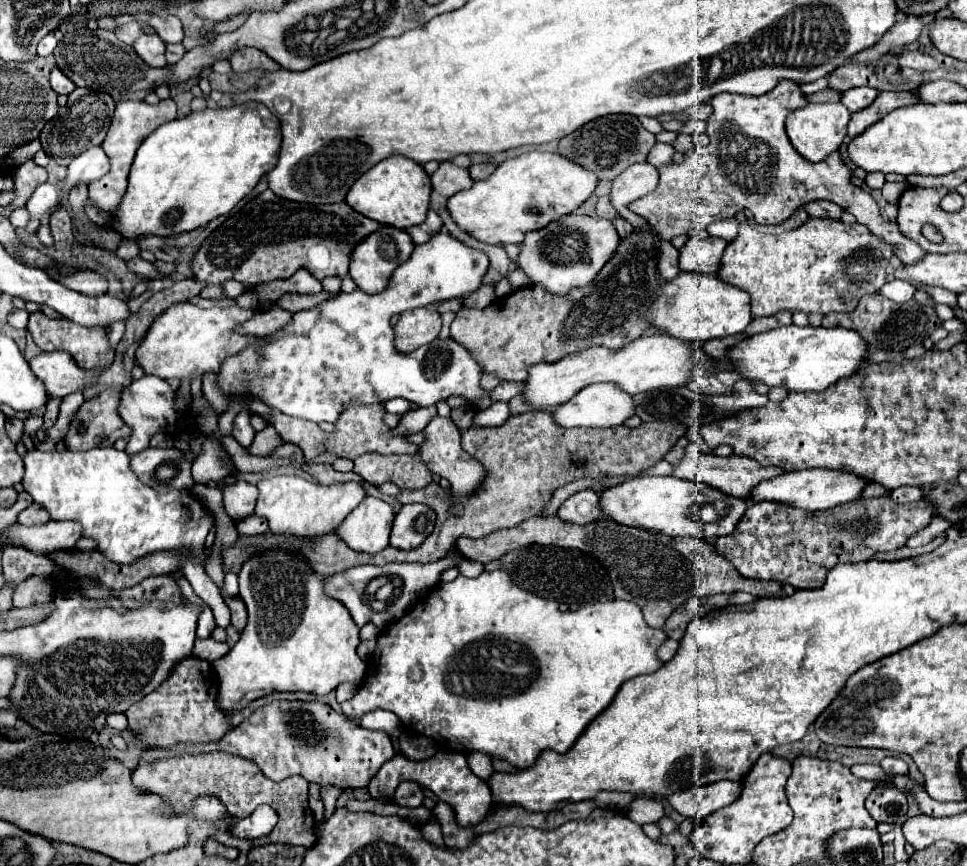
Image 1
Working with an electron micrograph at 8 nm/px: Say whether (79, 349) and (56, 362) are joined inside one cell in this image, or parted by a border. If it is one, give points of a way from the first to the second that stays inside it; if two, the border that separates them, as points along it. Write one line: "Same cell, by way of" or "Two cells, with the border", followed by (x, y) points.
Two cells, with the border (42, 352), (59, 351), (69, 353), (74, 358), (75, 364), (78, 364), (78, 367), (80, 369), (83, 369), (83, 372), (101, 372)

